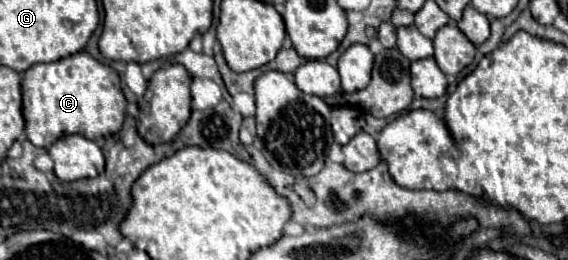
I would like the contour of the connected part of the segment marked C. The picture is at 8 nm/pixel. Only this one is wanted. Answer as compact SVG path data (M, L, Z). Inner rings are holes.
M80 51L54 63L32 65L24 73L22 113L26 119L26 135L36 147L50 147L56 139L70 133L96 141L122 129L126 97L118 73L112 67L98 63L90 53Z

